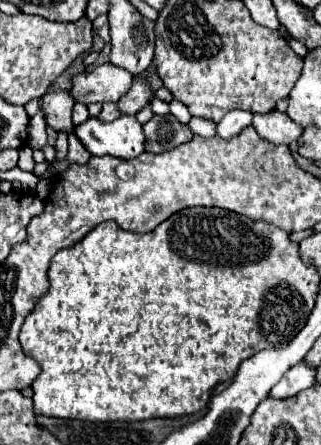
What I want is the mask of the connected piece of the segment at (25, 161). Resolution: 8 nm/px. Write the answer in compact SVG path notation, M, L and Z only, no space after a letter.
M23 146L23 148L19 150L19 162L17 162L17 166L19 166L21 170L27 170L27 172L31 172L31 170L33 170L35 162L33 162L31 148L29 148L29 146Z

